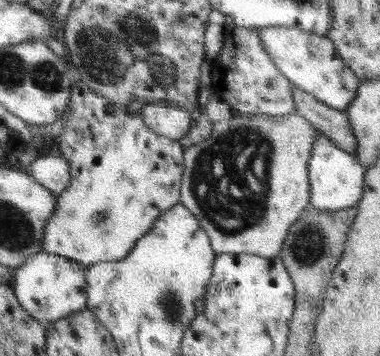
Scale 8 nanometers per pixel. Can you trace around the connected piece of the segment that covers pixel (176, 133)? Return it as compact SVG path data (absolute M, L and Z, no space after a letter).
M149 103L141 107L138 113L153 132L170 140L183 138L191 129L191 112L183 110L176 103Z

